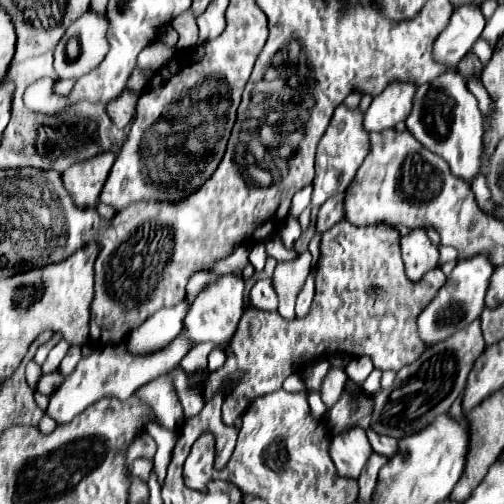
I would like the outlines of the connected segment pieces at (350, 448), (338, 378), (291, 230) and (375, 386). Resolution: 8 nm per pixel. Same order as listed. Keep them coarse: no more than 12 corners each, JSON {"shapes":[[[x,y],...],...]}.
{"shapes":[[[359,428],[329,444],[339,476],[359,478],[373,448]],[[331,368],[319,390],[327,408],[339,400],[347,374]],[[287,216],[279,228],[285,248],[293,248],[301,236],[299,220]],[[373,370],[363,382],[363,392],[373,394],[381,388],[381,372]]]}

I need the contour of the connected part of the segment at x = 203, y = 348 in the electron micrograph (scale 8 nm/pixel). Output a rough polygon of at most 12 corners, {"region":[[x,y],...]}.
{"region":[[197,344],[179,364],[185,372],[207,368],[215,344]]}

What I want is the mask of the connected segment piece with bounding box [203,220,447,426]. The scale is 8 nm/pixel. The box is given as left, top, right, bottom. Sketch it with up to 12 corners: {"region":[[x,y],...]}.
{"region":[[389,224],[321,236],[303,320],[247,308],[205,402],[223,424],[313,358],[401,370],[441,269],[405,276]]}

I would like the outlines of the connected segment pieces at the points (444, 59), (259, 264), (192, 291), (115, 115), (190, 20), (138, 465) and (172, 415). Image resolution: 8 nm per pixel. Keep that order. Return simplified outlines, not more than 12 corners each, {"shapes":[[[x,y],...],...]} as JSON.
{"shapes":[[[479,4],[455,8],[435,60],[457,66],[485,28]],[[261,242],[251,248],[249,262],[257,274],[265,266],[265,246]],[[197,272],[186,286],[187,310],[197,294],[218,280],[213,272]],[[123,90],[107,114],[121,130],[133,118],[137,94]],[[191,10],[171,26],[179,34],[179,50],[197,46],[199,32]],[[143,458],[133,462],[131,474],[147,482],[151,474],[149,460]],[[167,374],[151,380],[135,396],[153,408],[175,432],[183,408]]]}

